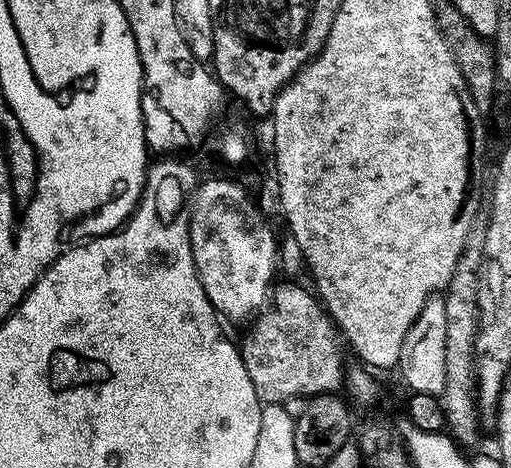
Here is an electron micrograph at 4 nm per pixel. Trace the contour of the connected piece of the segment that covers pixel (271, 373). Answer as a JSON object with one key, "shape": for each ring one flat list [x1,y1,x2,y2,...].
{"shape":[[276,282,273,287,275,307,268,306,254,316,252,327,241,342,245,370,262,404,286,404,293,397,335,393,344,382,340,338,323,305,308,291,299,283]]}

